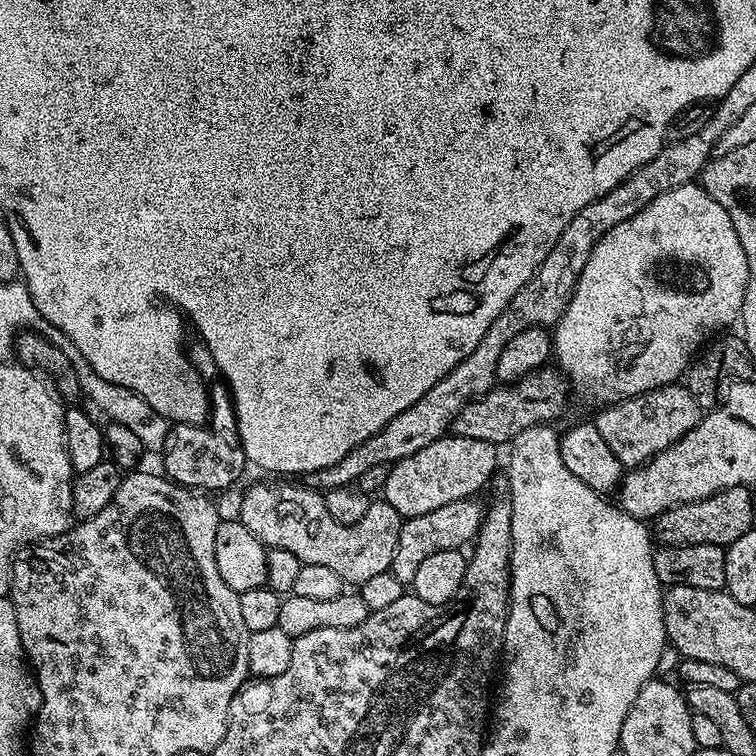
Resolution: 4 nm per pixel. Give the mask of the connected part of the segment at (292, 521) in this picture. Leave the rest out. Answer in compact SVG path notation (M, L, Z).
M300 482L288 483L292 484L256 484L253 488L246 489L244 497L240 500L240 513L238 513L240 523L246 526L246 530L250 530L250 534L254 534L254 538L261 540L265 548L290 550L290 554L294 554L294 558L298 558L301 564L327 566L348 586L358 586L391 569L394 550L398 550L398 534L402 530L404 520L387 500L373 499L368 505L365 516L359 522L343 524L334 522L334 518L330 518L330 510L326 510L326 502L317 489Z

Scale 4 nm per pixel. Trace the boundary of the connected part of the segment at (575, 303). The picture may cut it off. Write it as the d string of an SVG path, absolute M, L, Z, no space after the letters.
M699 183L683 184L671 188L666 194L658 194L654 202L650 202L638 214L634 214L634 218L620 222L594 246L586 262L586 270L582 270L574 294L562 318L554 326L554 356L557 361L560 359L559 371L571 381L575 391L577 388L590 403L596 404L595 406L603 405L605 402L629 400L631 396L641 396L655 388L665 388L668 384L677 383L687 373L697 353L713 337L723 333L727 324L735 322L736 315L744 304L744 295L748 292L748 268L750 262L742 250L742 242L738 242L738 234L734 230L734 222L730 222L730 214L726 214L726 210L722 210L722 206L718 206L718 202L714 202L714 198L710 198L710 194L704 191Z

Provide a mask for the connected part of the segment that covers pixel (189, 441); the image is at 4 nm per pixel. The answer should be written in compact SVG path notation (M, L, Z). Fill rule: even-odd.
M213 403L210 408L210 419L205 424L177 424L171 429L168 441L164 443L162 453L163 471L169 480L189 490L203 490L213 494L219 488L228 488L246 469L244 447L240 441L240 431L236 428L236 413L231 403Z

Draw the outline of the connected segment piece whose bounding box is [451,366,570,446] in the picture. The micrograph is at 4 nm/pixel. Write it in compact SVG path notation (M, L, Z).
M545 366L514 384L493 386L486 395L469 402L456 416L451 431L458 436L478 438L497 446L511 445L522 430L556 422L552 420L558 419L568 404L568 388L570 392L569 381L555 367Z

